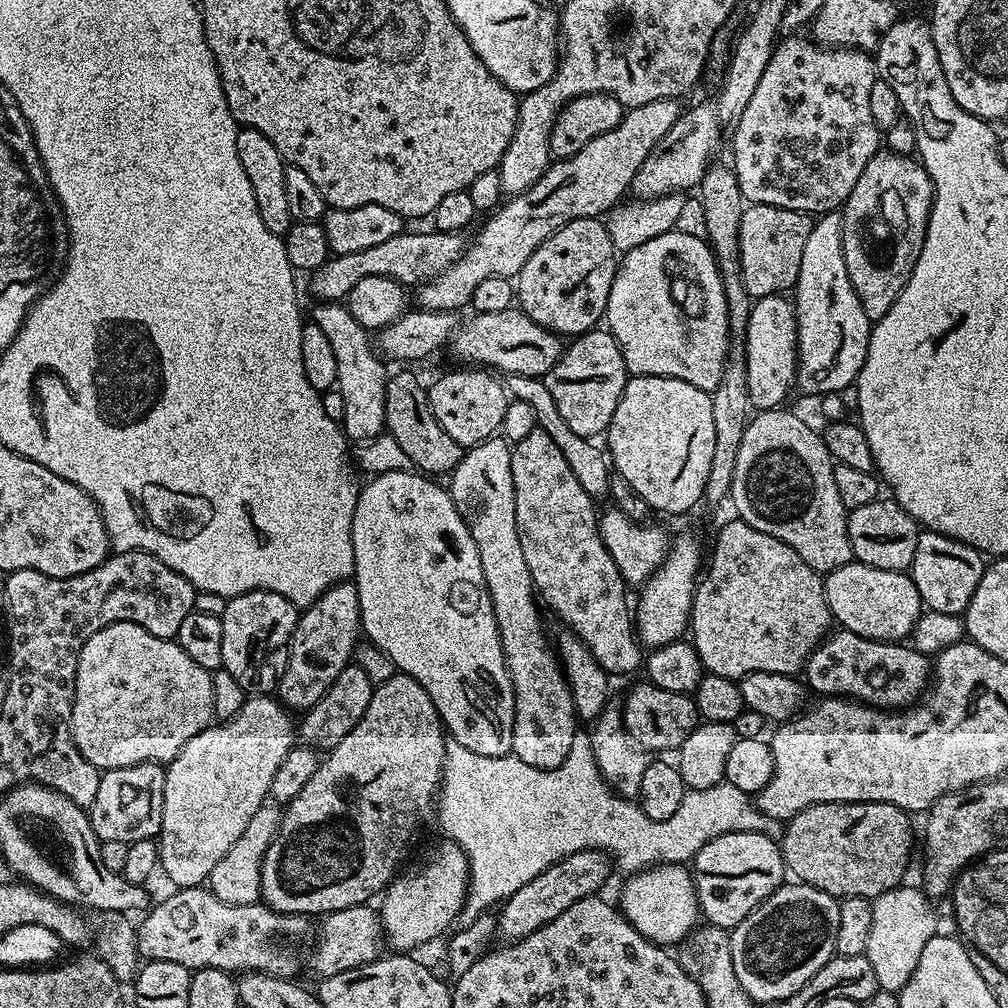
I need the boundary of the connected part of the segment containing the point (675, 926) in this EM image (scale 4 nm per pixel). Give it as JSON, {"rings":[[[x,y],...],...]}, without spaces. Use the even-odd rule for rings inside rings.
{"rings":[[[653,864],[627,877],[620,892],[618,907],[629,924],[648,940],[661,946],[676,946],[697,927],[701,915],[700,899],[696,896],[696,882],[684,864]]]}

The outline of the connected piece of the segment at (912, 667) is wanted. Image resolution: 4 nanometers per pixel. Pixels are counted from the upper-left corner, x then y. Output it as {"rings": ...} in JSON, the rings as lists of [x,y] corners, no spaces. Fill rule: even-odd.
{"rings":[[[836,630],[814,649],[802,669],[802,676],[811,691],[813,688],[816,692],[824,692],[820,694],[831,694],[836,698],[851,698],[877,708],[903,710],[915,705],[925,695],[930,684],[930,660],[925,653],[904,642],[871,640],[853,632]]]}

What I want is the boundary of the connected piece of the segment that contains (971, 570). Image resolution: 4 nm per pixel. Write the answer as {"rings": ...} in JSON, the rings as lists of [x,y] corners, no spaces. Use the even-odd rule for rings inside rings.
{"rings":[[[924,530],[918,538],[918,550],[914,550],[910,575],[927,611],[960,616],[967,613],[974,590],[978,590],[978,582],[984,576],[985,567],[985,557],[977,548],[963,544],[961,540],[953,540],[941,532]]]}

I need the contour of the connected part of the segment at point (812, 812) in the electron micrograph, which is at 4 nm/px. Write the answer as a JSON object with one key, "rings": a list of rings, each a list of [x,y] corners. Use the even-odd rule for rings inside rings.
{"rings":[[[849,800],[842,804],[811,804],[803,808],[796,816],[787,821],[788,830],[782,839],[782,851],[784,862],[789,873],[792,872],[797,881],[814,886],[818,890],[826,890],[830,895],[843,898],[846,896],[866,896],[875,898],[886,894],[890,890],[901,887],[905,883],[904,875],[908,872],[908,863],[912,860],[912,820],[913,817],[905,812],[903,808],[887,804],[886,802],[874,802],[872,800]]]}

